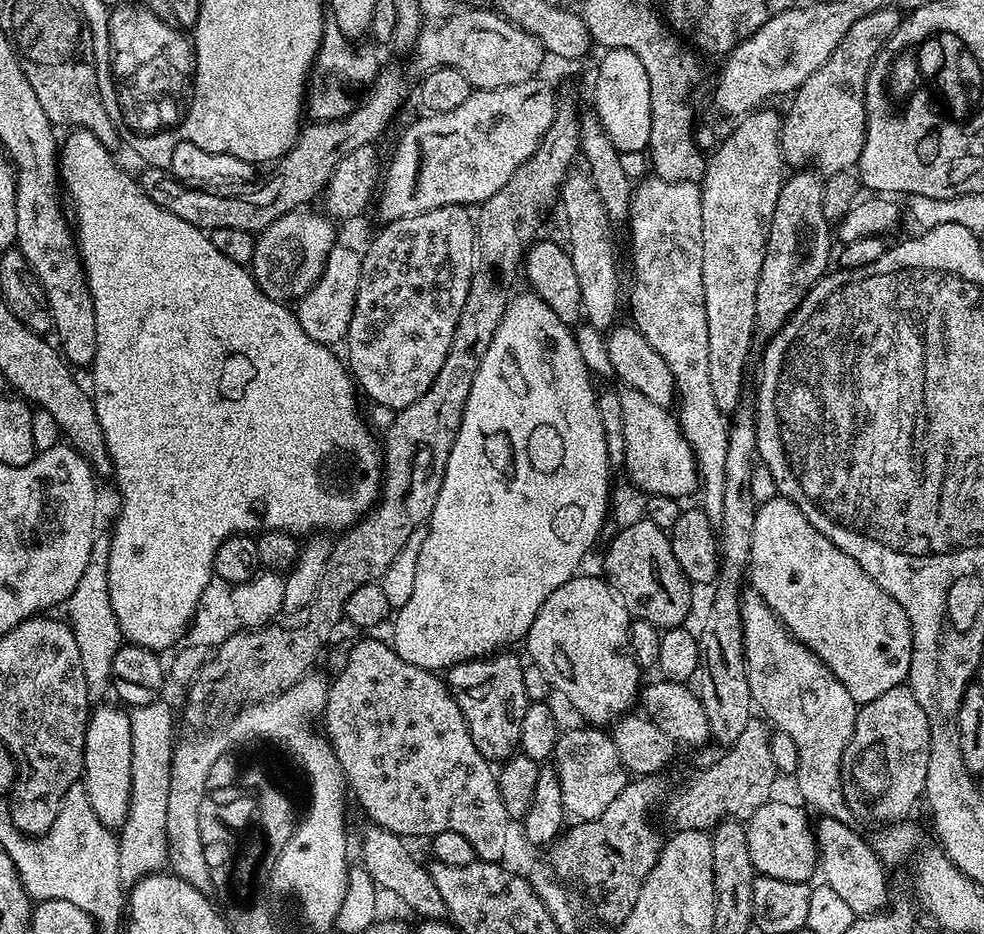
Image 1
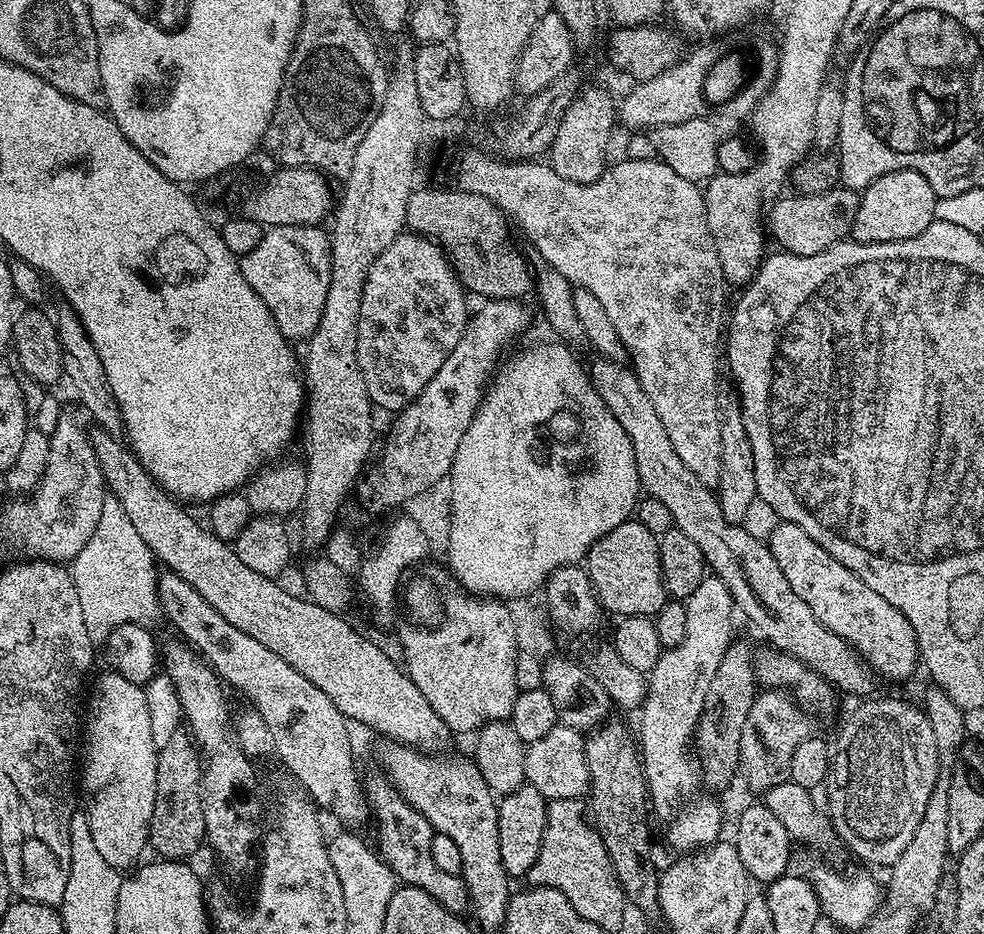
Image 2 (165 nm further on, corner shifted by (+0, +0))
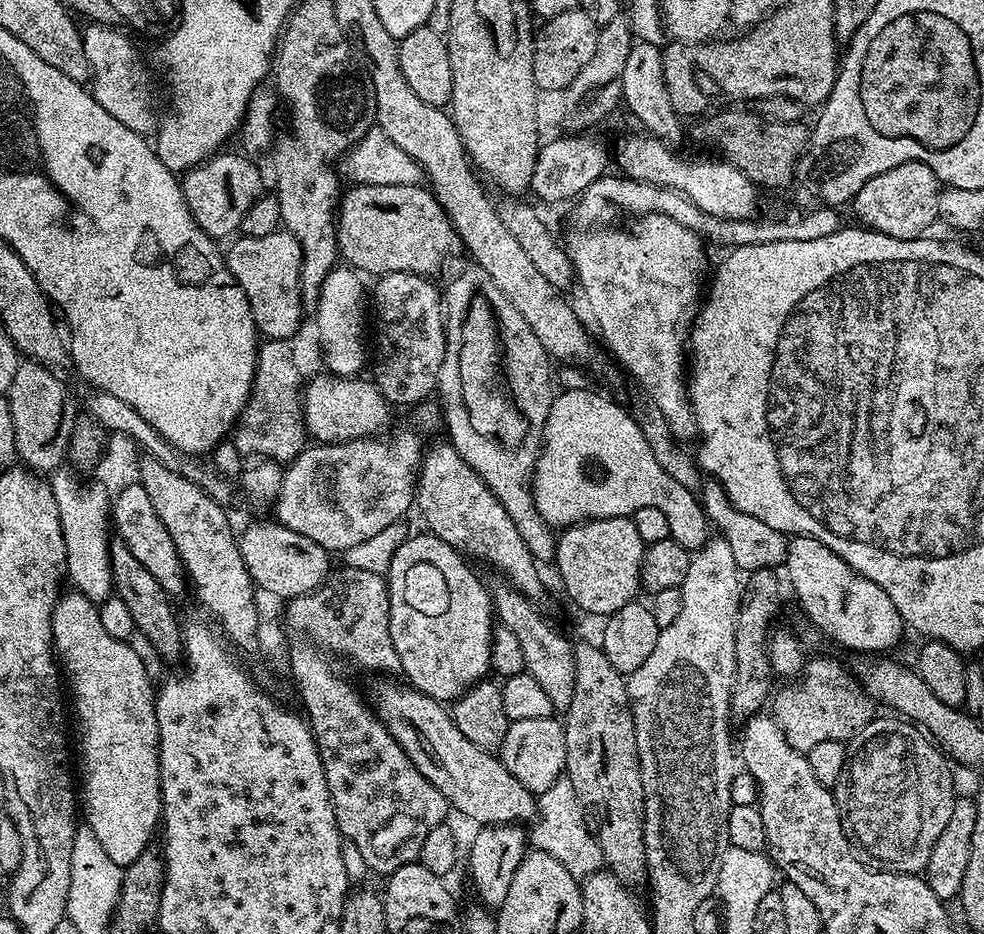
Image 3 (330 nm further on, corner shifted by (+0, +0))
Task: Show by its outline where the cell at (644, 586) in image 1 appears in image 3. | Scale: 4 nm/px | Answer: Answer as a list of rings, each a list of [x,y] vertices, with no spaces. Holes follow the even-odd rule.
[[[619,516],[601,520],[581,520],[563,529],[556,541],[554,565],[560,571],[564,592],[584,612],[607,618],[637,599],[640,563],[646,541],[638,534],[635,519]]]

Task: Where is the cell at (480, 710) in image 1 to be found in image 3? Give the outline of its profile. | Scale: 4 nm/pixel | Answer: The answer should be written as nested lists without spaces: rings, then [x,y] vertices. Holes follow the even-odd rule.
[[[409,535],[398,546],[386,573],[390,594],[390,638],[398,650],[400,672],[411,687],[441,702],[455,702],[468,688],[489,675],[494,613],[489,589],[472,573],[473,565],[442,538]]]

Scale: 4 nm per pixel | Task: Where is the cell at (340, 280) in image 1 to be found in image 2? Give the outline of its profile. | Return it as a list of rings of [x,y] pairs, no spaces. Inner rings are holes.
[[[306,226],[269,227],[258,250],[239,257],[240,273],[250,282],[252,289],[266,302],[278,330],[289,342],[307,341],[322,322],[327,291],[330,290],[332,269],[332,242],[323,227]]]

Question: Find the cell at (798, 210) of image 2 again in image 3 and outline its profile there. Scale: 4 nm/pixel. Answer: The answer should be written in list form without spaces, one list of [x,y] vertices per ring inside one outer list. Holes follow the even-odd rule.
[[[649,134],[628,136],[617,148],[614,148],[614,164],[629,180],[646,182],[654,186],[669,188],[680,192],[698,210],[723,220],[750,220],[757,215],[756,192],[757,185],[753,184],[738,166],[727,162],[715,164],[712,160],[687,160],[675,152],[671,143],[664,143]]]

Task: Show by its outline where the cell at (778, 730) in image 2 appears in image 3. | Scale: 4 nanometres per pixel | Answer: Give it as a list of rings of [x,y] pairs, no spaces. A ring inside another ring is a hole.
[[[816,656],[807,661],[803,672],[795,677],[780,693],[774,696],[774,715],[786,742],[794,750],[808,753],[818,742],[849,741],[874,719],[874,701],[863,687],[839,664],[824,656]]]

